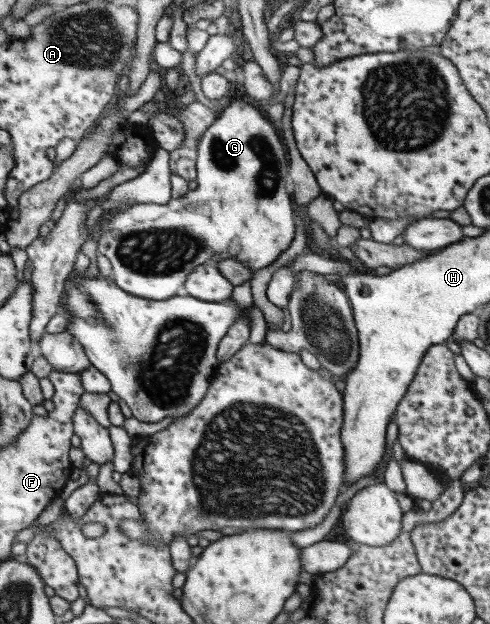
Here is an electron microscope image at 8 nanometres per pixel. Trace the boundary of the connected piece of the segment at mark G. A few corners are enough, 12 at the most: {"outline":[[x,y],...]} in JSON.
{"outline":[[234,100],[198,186],[101,221],[97,253],[141,298],[215,253],[255,271],[296,235],[279,125]]}

